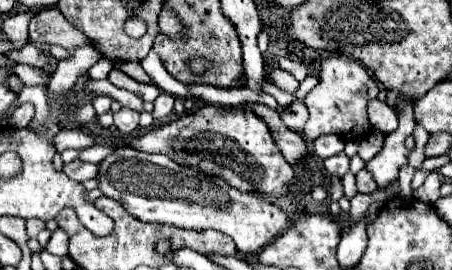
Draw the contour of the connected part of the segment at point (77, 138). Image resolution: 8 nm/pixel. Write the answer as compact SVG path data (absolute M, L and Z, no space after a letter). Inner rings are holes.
M62 128L56 136L54 136L54 144L56 150L62 152L66 148L74 148L74 150L82 150L82 148L90 148L96 144L94 134L82 130L82 128Z

